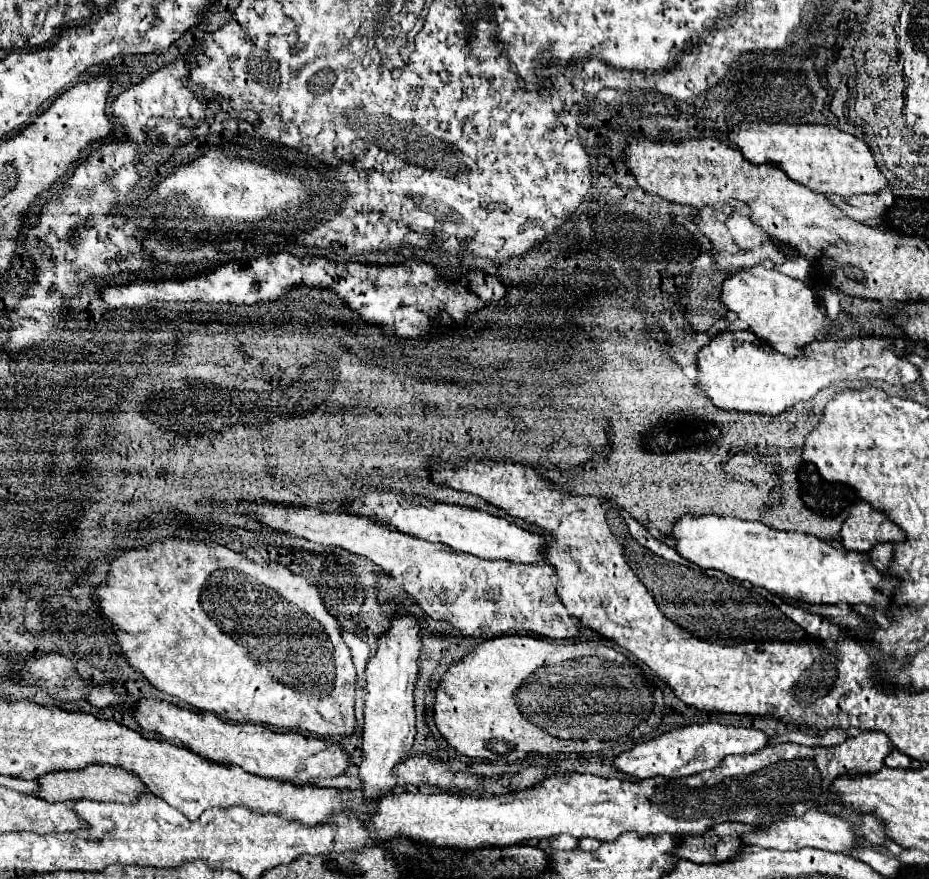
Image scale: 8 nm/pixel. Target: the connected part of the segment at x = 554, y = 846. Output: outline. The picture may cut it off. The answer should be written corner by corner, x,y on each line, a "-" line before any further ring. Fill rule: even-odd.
556,836
556,838
550,838
548,840
550,844
550,850
574,850
578,840
576,838
570,838
570,836

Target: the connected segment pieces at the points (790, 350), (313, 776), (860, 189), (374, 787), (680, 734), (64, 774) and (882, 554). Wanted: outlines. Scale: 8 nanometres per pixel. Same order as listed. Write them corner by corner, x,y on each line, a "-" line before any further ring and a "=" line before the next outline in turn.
762,264
732,274
722,284
722,302
728,310
736,312
740,320
748,322
750,330
762,342
768,342
774,350
788,356
802,354
802,350
816,340
816,334
830,336
830,332
838,328
836,322
830,320
826,306
804,282
794,280
774,268
766,270
=
140,700
136,720
142,728
162,734
170,742
188,746
198,756
218,762
236,764
250,774
276,780
324,780
342,776
350,766
350,754
340,744
328,744
320,738
306,738
298,732
274,732
262,724
232,724
210,712
192,712
164,700
=
740,124
730,132
730,140
740,148
746,160
752,164
774,164
788,174
788,178
808,186
814,192
826,196
850,198
854,194
878,194
892,190
890,182
876,166
872,150
852,134
838,128
804,124
=
400,612
392,620
392,628
382,636
376,656
366,666
366,694
364,694
364,732
362,732
362,764
360,778
364,782
362,790
366,798
378,798
386,792
392,792
396,786
396,776
392,774
394,766
404,760
412,748
414,736
416,736
416,714
414,714
414,682
418,676
418,654
420,654
420,626
416,618
=
706,722
706,724
692,724
692,726
676,728
654,740
636,744
632,750
620,754
614,760
614,764
620,772
638,776
638,778
650,778
650,776
682,778
682,776
692,776
692,774
710,770
718,766
718,762
722,762
722,758
730,754
752,754
752,752
762,750
764,746
768,746
768,736
762,730
=
88,766
82,770
60,770
50,772
40,782
40,798
48,802
68,802
68,800
96,800
96,802
118,802
118,804
130,804
140,798
140,794
146,794
146,786
138,780
136,774
130,774
126,770
116,770
112,766
=
890,542
878,544
878,546
874,546
874,550
868,552
868,556
870,556
872,564
874,564
878,570
888,572
888,568
890,568
890,564
892,564
892,558
894,558
894,546
892,546

